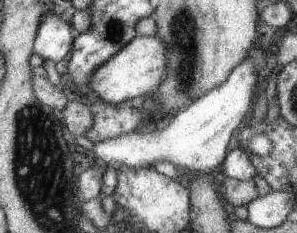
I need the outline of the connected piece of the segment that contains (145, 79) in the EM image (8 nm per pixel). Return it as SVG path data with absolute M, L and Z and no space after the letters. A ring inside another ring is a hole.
M136 35L130 42L127 42L122 50L118 50L112 58L106 58L98 70L94 70L90 78L90 90L94 94L110 104L118 105L126 100L140 101L148 92L158 88L162 80L166 78L168 70L168 58L166 58L166 46L160 38L155 36Z

